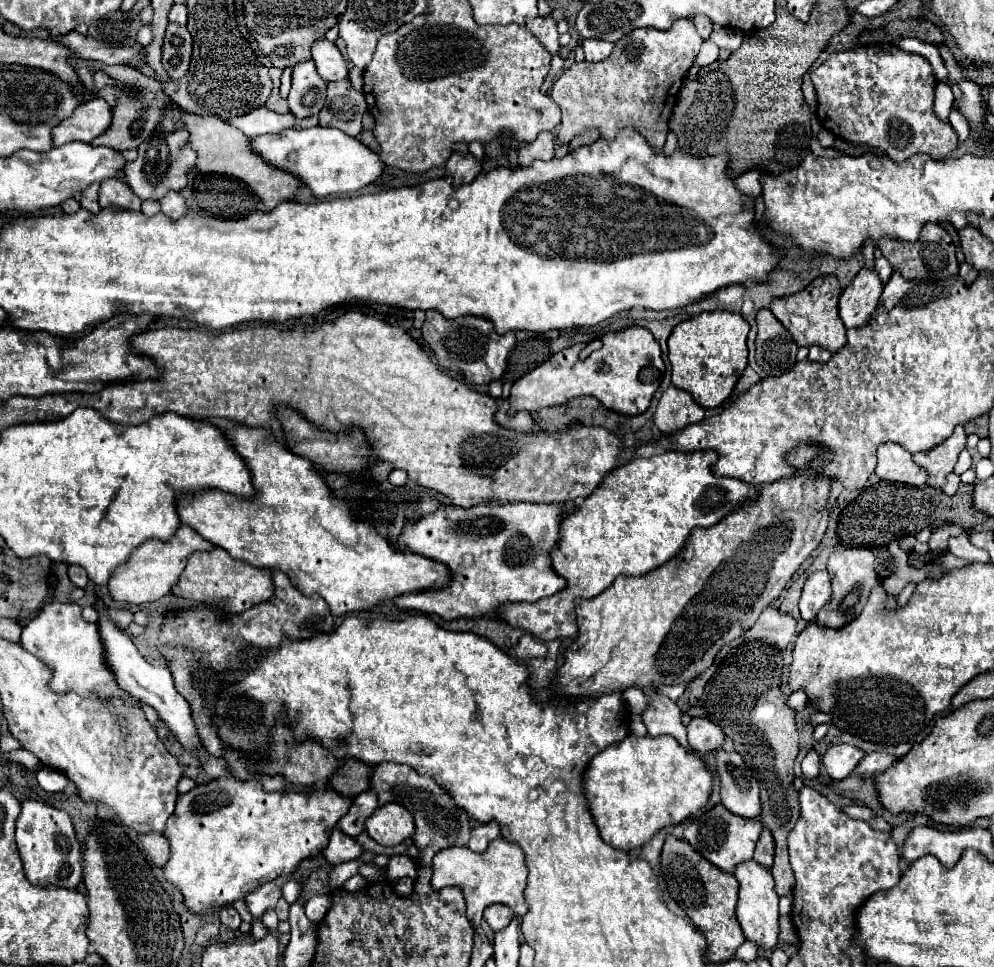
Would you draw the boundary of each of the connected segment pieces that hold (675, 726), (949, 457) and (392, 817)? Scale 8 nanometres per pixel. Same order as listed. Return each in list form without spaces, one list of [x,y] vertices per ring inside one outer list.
[[[644,690],[646,694],[652,694],[652,700],[650,700],[650,706],[648,710],[642,714],[642,720],[648,728],[648,734],[650,736],[662,736],[662,734],[670,734],[678,740],[680,746],[684,746],[688,752],[694,752],[692,746],[688,746],[688,740],[686,740],[686,726],[682,724],[682,712],[680,708],[668,700],[668,698],[662,698],[658,696],[656,692],[652,690]]]
[[[956,426],[954,434],[942,442],[940,446],[936,446],[930,452],[922,452],[922,454],[914,454],[914,462],[922,468],[928,470],[930,476],[930,484],[940,488],[946,484],[946,476],[952,472],[958,454],[966,448],[966,432],[964,426]]]
[[[384,804],[366,820],[366,832],[382,846],[398,846],[414,834],[414,818],[400,804]]]

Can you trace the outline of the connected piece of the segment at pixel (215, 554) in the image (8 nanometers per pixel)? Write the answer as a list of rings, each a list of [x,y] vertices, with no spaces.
[[[214,548],[212,552],[194,552],[188,558],[188,566],[172,594],[192,602],[222,608],[228,614],[240,614],[264,600],[270,600],[274,596],[274,582],[268,570],[260,570],[246,562],[234,560],[222,548]]]

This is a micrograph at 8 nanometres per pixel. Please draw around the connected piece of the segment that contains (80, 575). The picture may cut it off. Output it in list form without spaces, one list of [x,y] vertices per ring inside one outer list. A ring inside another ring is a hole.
[[[68,566],[68,576],[70,576],[70,580],[72,580],[78,588],[86,588],[88,576],[86,576],[86,570],[84,570],[84,568],[80,568],[80,566]]]

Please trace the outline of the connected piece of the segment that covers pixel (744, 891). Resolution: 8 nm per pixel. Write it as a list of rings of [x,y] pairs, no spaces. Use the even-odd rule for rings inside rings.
[[[742,862],[736,866],[734,876],[739,883],[736,916],[748,942],[754,942],[762,950],[774,950],[778,944],[778,894],[774,892],[774,878],[768,868],[758,862]]]

